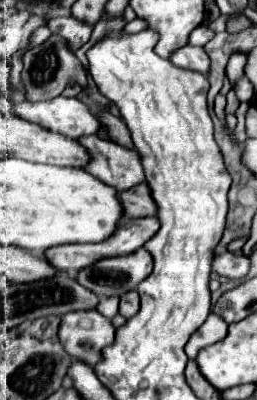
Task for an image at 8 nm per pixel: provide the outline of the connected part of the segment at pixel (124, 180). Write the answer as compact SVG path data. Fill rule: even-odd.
M96 134L80 138L78 142L86 146L92 156L86 170L96 178L102 178L104 184L110 184L122 192L146 182L142 156L138 156L138 150L124 148L112 140L102 140Z

